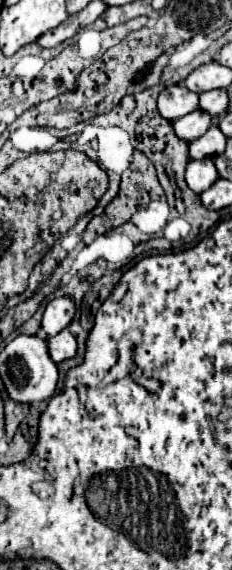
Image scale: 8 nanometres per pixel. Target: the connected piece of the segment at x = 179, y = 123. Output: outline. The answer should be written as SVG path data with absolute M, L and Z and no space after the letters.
M194 110L194 112L174 120L172 126L174 126L174 132L176 132L178 138L182 138L186 142L192 142L192 140L200 138L210 128L210 120L212 120L212 116L208 112Z

